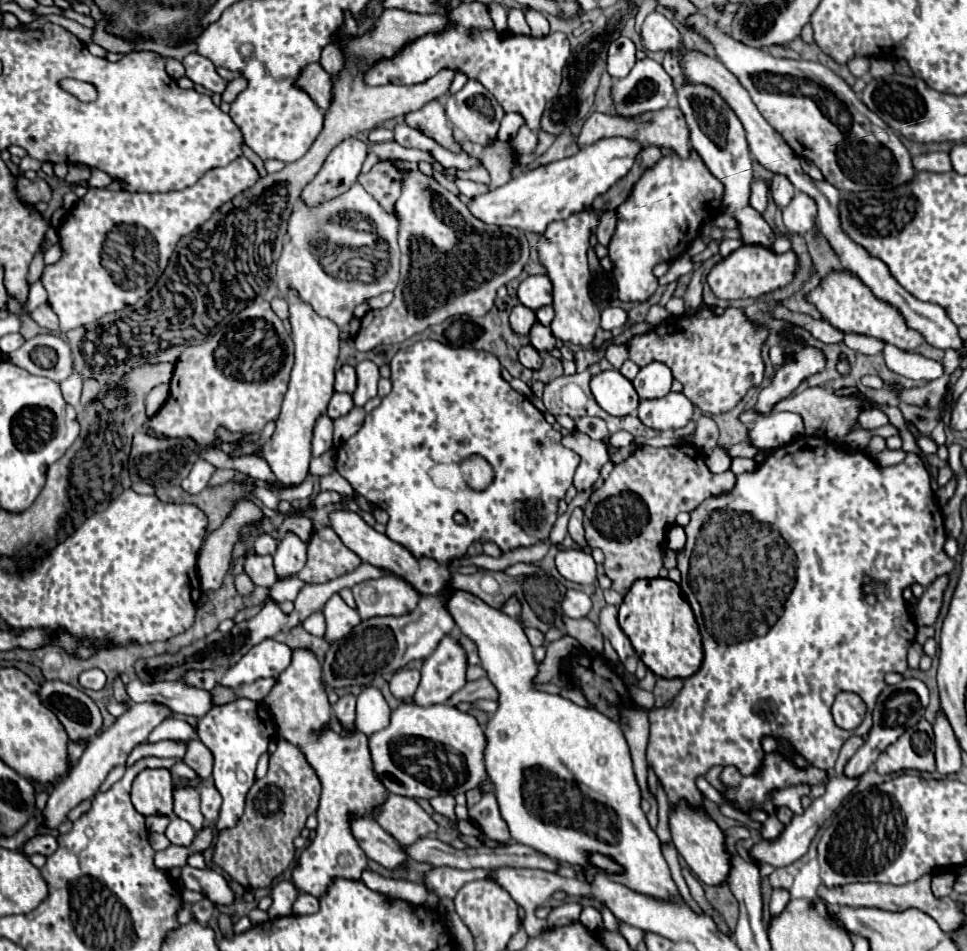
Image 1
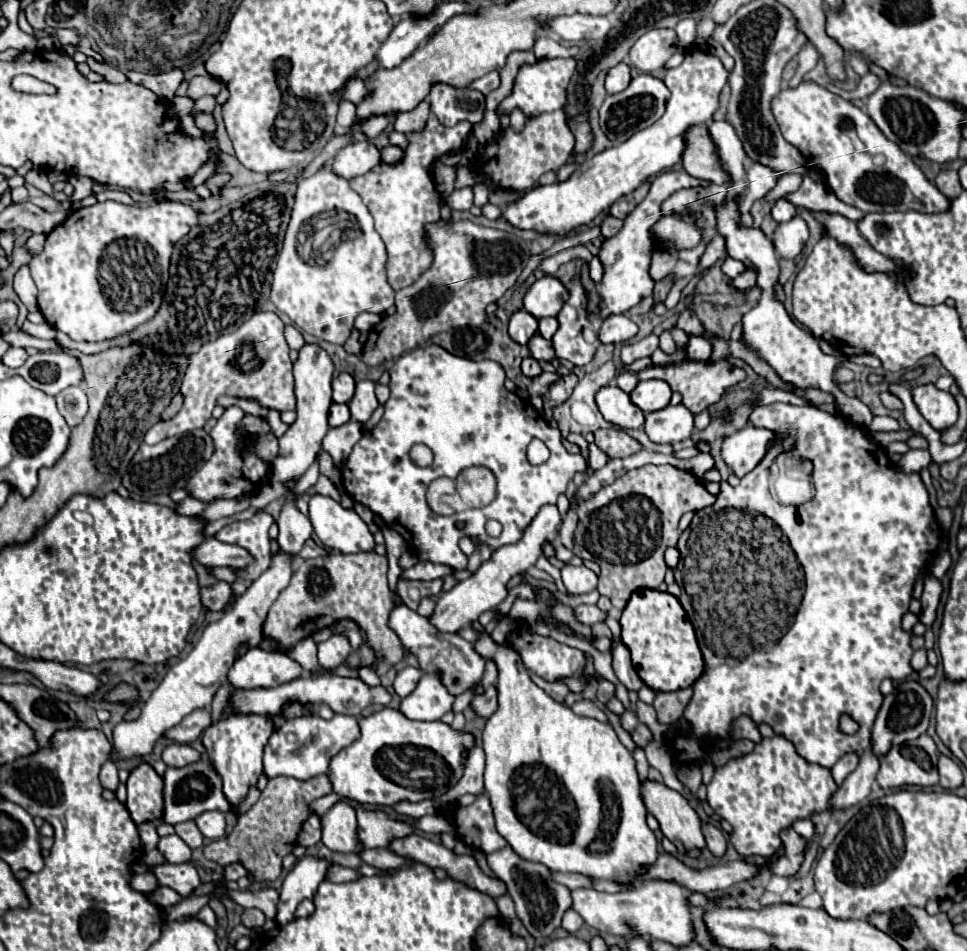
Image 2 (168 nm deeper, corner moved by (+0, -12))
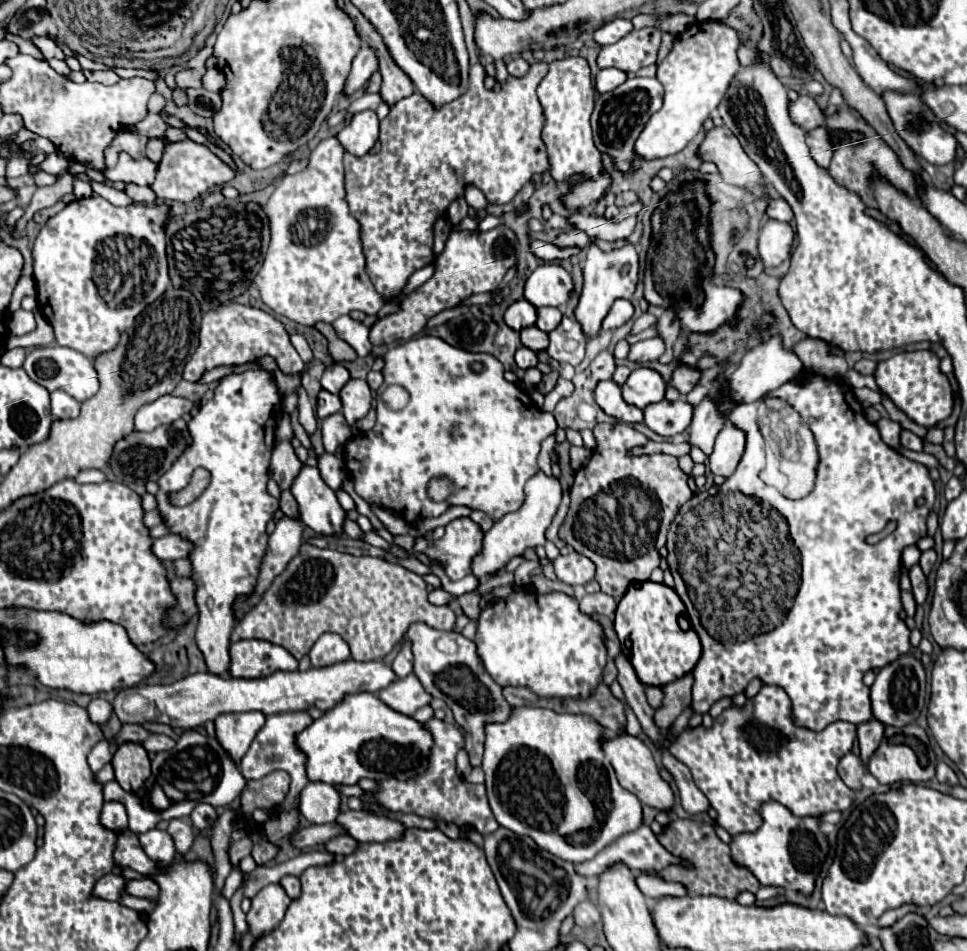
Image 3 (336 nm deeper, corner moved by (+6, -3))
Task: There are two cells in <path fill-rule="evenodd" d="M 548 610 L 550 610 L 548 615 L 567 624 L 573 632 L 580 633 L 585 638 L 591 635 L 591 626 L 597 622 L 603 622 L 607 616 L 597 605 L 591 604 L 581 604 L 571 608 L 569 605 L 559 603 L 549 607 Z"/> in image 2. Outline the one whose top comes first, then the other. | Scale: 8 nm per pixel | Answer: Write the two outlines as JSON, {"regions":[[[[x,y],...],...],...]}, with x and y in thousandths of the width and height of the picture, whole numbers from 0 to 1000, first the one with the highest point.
{"regions":[[[[576,635],[575,637],[568,638],[567,647],[571,648],[573,651],[577,651],[578,654],[586,656],[593,665],[600,666],[605,671],[611,668],[611,658],[604,657],[597,653],[594,649],[593,639],[584,635]]],[[[601,635],[593,639],[594,649],[599,655],[613,658],[617,654],[624,654],[627,651],[627,646],[622,642],[617,636]]]]}

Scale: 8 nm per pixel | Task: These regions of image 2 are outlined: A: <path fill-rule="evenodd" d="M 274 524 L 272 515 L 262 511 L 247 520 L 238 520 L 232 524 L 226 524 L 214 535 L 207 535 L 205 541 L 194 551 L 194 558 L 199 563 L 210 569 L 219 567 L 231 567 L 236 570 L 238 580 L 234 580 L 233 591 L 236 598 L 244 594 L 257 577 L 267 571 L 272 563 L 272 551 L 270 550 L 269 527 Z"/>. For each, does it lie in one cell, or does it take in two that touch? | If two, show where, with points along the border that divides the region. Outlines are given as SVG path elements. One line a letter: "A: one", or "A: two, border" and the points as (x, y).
A: two, border (212, 535), (223, 542), (242, 546), (252, 556), (251, 563), (236, 570)

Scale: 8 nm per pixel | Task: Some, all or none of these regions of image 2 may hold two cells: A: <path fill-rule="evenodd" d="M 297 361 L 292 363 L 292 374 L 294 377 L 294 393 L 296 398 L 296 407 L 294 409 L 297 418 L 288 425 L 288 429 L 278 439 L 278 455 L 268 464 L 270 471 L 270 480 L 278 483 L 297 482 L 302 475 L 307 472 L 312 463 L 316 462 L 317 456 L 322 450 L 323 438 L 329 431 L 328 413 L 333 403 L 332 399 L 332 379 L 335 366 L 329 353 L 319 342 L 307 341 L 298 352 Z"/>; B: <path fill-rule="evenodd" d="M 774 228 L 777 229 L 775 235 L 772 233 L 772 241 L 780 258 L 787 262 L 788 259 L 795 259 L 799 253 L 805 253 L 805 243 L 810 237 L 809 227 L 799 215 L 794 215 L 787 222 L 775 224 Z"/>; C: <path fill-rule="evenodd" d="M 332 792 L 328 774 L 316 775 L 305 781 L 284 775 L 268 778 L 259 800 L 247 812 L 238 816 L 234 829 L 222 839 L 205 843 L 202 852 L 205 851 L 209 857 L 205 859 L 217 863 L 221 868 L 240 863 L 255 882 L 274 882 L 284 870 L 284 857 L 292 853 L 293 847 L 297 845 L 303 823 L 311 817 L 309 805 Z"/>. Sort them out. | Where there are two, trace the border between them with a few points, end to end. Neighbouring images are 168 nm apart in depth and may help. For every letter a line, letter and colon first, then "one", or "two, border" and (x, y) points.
A: one
B: one
C: one

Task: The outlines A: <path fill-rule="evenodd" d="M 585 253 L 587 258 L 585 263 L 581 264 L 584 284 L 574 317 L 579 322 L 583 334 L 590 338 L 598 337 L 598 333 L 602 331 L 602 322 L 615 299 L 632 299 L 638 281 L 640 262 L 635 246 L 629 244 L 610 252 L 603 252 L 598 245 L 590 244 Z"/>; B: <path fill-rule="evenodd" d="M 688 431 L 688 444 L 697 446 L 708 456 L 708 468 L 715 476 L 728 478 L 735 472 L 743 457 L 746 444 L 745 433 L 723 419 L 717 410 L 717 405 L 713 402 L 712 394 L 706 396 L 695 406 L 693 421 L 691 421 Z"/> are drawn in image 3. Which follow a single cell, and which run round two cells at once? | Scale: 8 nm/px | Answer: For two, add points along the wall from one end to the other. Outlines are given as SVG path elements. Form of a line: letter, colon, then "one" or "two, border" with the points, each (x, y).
A: one
B: two, border (726, 422), (716, 434), (712, 451), (708, 457)

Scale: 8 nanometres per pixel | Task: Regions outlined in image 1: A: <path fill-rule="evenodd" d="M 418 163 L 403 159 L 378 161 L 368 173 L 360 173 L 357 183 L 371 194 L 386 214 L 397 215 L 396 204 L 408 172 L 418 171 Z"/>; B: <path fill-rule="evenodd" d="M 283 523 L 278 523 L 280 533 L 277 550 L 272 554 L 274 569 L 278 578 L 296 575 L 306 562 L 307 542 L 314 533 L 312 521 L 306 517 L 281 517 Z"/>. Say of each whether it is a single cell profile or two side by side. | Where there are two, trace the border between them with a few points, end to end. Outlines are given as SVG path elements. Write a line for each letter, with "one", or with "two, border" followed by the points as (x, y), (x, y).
A: one
B: two, border (280, 534), (290, 530), (306, 542)

